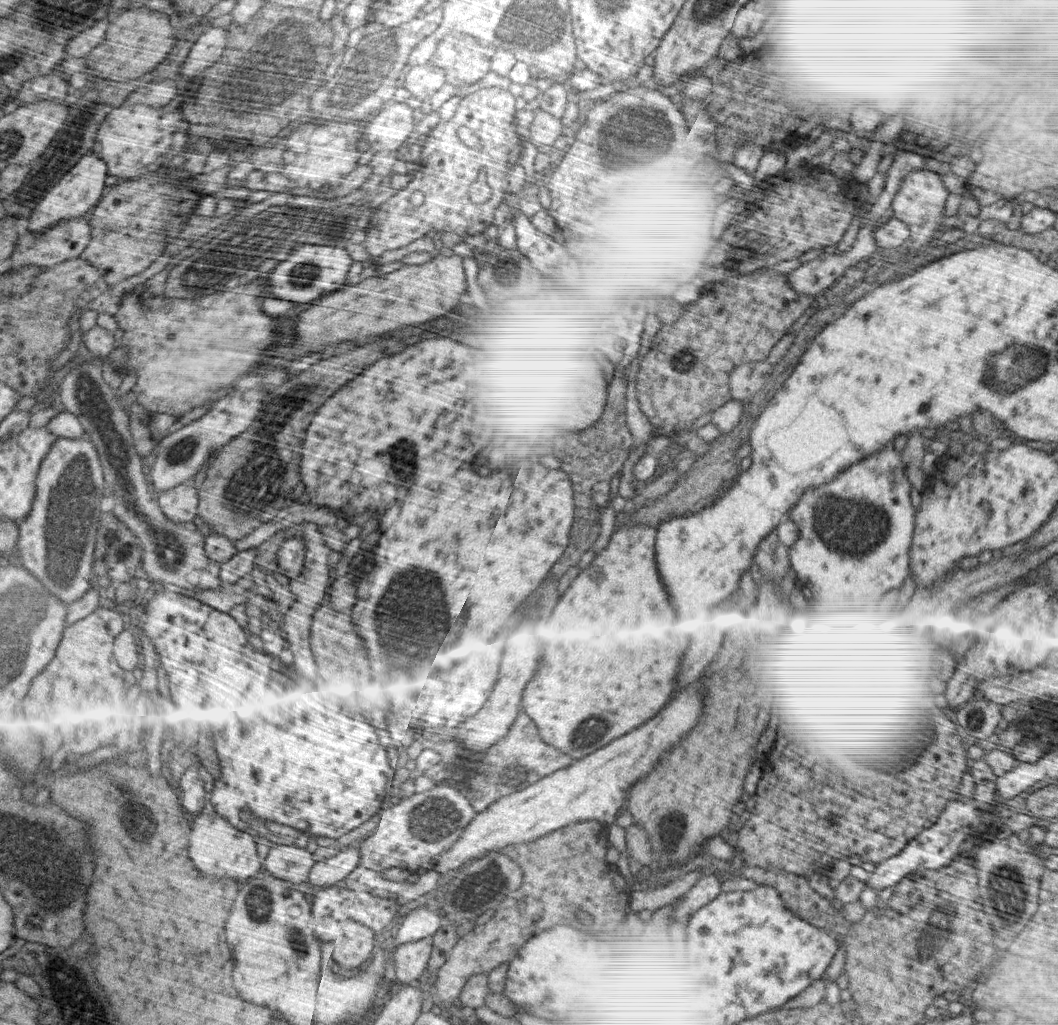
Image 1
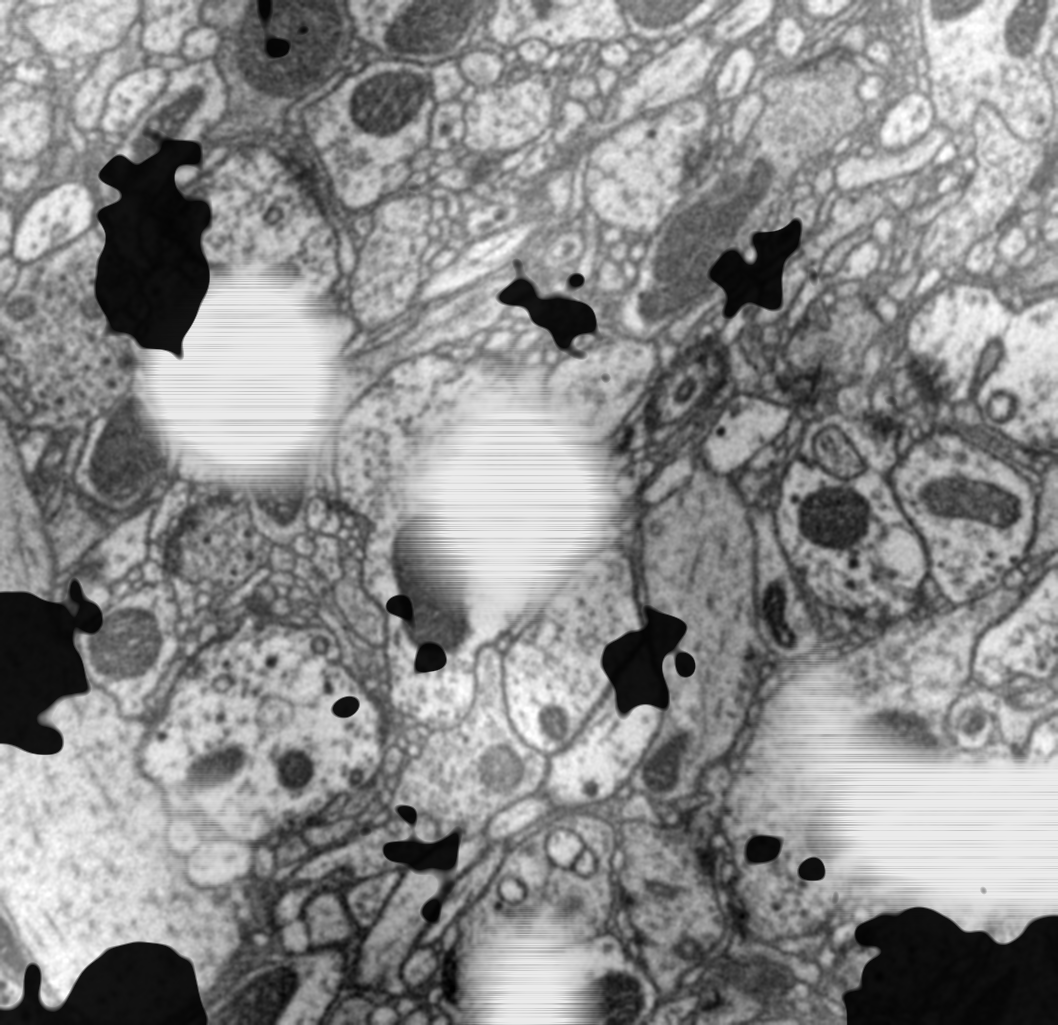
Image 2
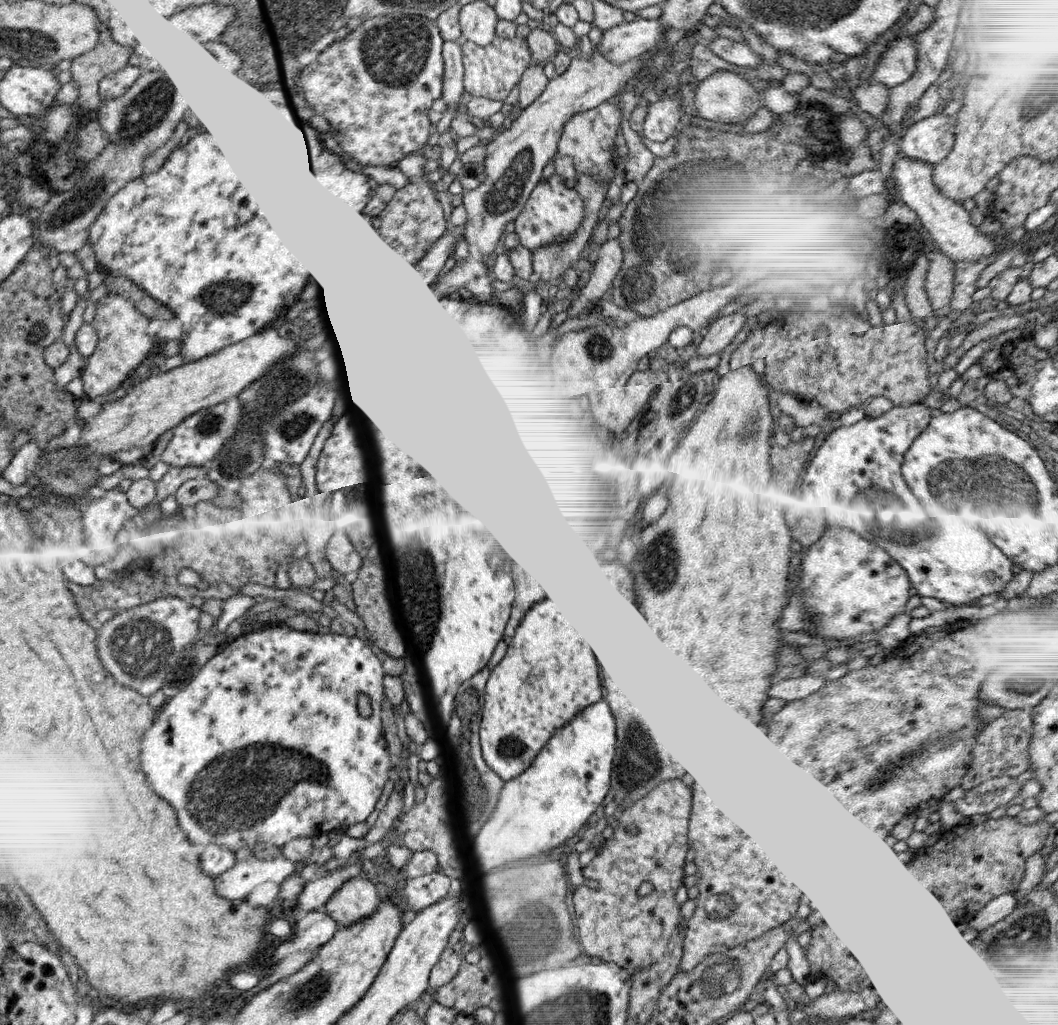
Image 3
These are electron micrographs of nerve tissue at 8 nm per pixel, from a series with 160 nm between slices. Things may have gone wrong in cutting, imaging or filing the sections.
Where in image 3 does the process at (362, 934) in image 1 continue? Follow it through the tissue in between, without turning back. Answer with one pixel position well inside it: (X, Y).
(357, 898)

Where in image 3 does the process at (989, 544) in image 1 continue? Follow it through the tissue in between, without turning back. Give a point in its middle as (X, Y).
(977, 478)

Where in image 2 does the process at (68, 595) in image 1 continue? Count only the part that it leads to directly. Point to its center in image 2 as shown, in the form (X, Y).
(126, 452)

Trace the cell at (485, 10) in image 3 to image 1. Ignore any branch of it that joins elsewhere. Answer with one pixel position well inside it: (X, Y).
(422, 81)

